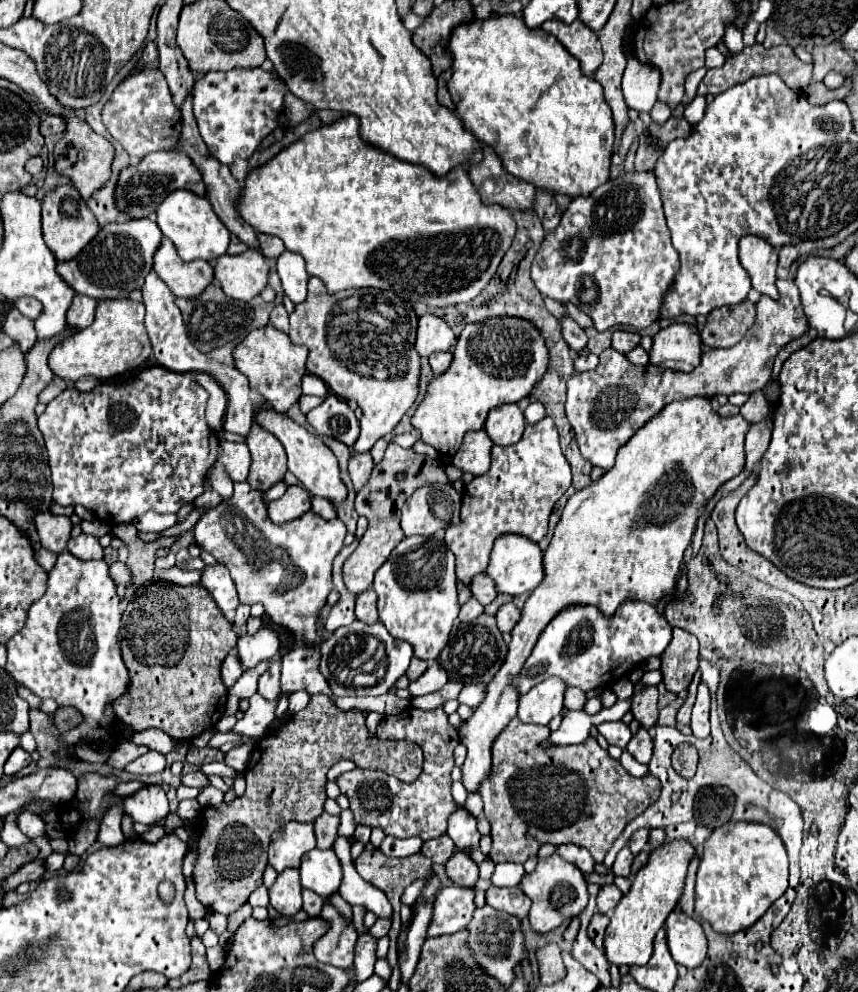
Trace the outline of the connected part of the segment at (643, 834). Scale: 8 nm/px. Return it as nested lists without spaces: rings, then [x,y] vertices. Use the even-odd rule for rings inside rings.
[[[647,828],[637,830],[637,832],[631,836],[631,840],[629,840],[629,848],[631,848],[633,856],[637,856],[637,854],[647,846],[647,842],[649,842],[649,830],[647,830]]]

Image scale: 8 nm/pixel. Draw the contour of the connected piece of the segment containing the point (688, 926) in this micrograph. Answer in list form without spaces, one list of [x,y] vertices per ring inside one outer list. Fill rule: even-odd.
[[[673,910],[671,916],[667,916],[667,942],[671,956],[677,964],[683,964],[685,968],[697,968],[705,956],[707,956],[707,938],[701,928],[701,924],[687,914]]]

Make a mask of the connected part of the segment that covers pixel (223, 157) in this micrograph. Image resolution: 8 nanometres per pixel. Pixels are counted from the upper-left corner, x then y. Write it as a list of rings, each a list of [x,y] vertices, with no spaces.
[[[233,68],[227,72],[207,72],[197,78],[193,86],[193,114],[209,152],[229,166],[235,158],[249,160],[261,140],[279,128],[283,98],[285,84],[263,68]]]

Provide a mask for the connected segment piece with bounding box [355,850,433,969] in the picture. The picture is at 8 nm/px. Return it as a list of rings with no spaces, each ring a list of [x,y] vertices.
[[[363,850],[361,856],[355,860],[355,868],[357,868],[357,872],[359,872],[365,880],[369,880],[371,884],[375,884],[379,890],[383,890],[383,892],[387,894],[389,902],[393,904],[393,919],[388,933],[390,946],[386,956],[391,969],[397,965],[398,960],[396,943],[401,930],[401,902],[399,901],[399,898],[401,898],[403,890],[405,890],[409,884],[413,884],[415,880],[427,878],[427,876],[433,872],[433,870],[431,870],[431,864],[433,864],[433,862],[429,862],[429,858],[425,858],[421,852],[417,852],[417,854],[413,854],[413,856],[407,856],[407,858],[389,858],[389,856],[385,856],[381,850]]]

